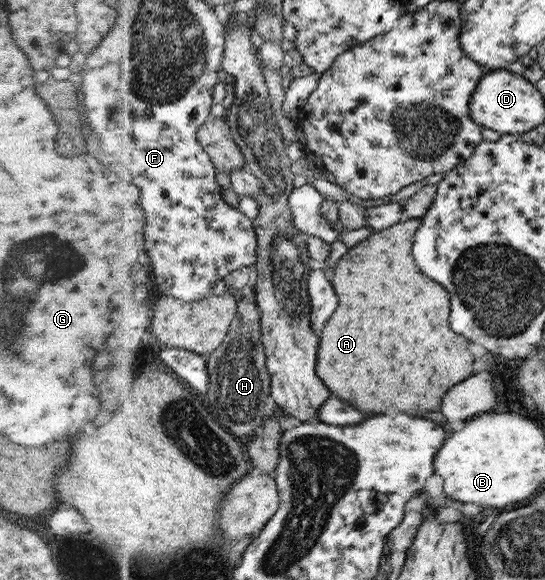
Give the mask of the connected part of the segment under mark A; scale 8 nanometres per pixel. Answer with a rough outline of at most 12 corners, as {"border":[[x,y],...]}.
{"border":[[421,219],[337,264],[319,375],[362,412],[424,417],[468,376]]}

